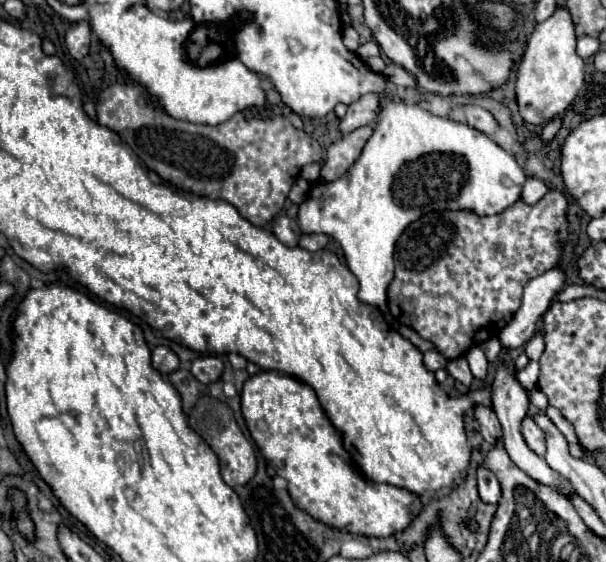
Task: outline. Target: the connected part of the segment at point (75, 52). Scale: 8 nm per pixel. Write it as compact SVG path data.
M76 23L68 29L64 43L74 59L82 59L88 53L86 43L90 43L90 27L88 23Z

